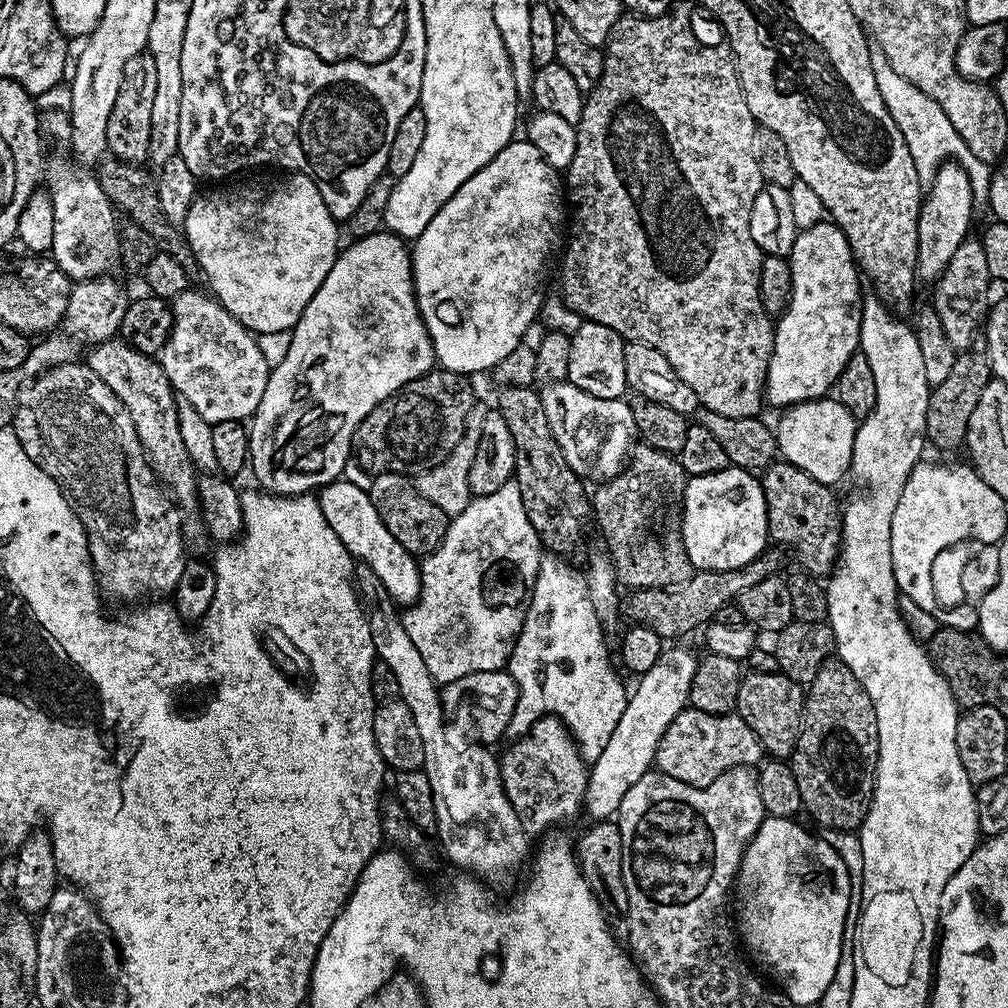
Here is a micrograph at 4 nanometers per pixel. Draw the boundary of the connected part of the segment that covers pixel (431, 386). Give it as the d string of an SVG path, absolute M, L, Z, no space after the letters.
M433 370L374 406L374 410L370 410L370 414L366 414L364 421L356 428L354 459L371 474L400 472L409 478L415 478L421 472L441 464L466 434L467 428L464 427L472 412L472 388L468 385L468 380L467 375L458 372Z

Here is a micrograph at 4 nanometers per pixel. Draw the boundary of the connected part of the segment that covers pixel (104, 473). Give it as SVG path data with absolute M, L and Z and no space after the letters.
M80 363L49 368L35 377L29 388L28 385L21 387L10 427L30 462L56 480L76 509L76 516L84 523L84 532L88 535L88 559L95 579L100 579L99 591L107 599L109 596L112 600L136 600L132 602L155 597L152 596L155 592L172 594L186 563L181 509L162 487L156 469L148 461L148 453L138 438L138 430L134 430L134 422L126 406L122 406L114 390L110 390L110 386L94 374L91 366Z

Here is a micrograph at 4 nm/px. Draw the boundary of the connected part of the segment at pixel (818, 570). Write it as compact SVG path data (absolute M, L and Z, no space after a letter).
M773 462L763 469L762 483L766 510L768 511L768 535L780 544L789 544L800 555L799 567L809 576L824 578L836 567L842 552L842 504L827 488L824 480L816 480L812 473L787 462Z

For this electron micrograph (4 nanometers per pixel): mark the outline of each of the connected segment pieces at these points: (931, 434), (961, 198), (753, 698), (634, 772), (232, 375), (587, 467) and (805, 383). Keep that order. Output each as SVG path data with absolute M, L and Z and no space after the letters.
M984 350L961 352L954 362L954 370L942 382L938 382L928 393L928 409L926 410L927 439L932 440L940 448L956 448L965 443L970 414L974 414L974 406L978 406L978 398L982 398L982 390L986 390L990 379L988 353Z
M956 162L941 164L928 186L919 210L916 273L921 281L934 282L939 279L942 270L950 262L951 255L958 250L961 242L969 237L968 230L974 207L976 201L973 198L973 187L970 186L969 176L964 168Z
M745 671L740 677L735 715L740 716L758 734L765 753L772 758L791 757L796 748L800 726L804 723L805 685L786 677L780 671L760 673Z
M669 647L660 660L637 679L640 681L636 689L631 689L626 710L622 710L622 718L618 718L618 726L614 726L614 734L610 734L610 742L606 742L606 750L590 764L586 812L592 815L593 821L615 817L622 798L626 798L626 790L655 765L658 742L662 742L666 726L678 718L682 709L689 707L688 691L697 663L697 657L692 657L686 649Z
M189 290L171 300L172 333L158 359L173 391L181 399L190 402L190 406L194 406L194 410L198 410L206 422L244 422L256 415L258 402L262 402L262 394L266 394L270 369L266 358L262 358L262 350L258 350L256 336L233 318L219 300L204 292Z
M567 382L547 385L540 392L540 401L570 470L588 482L611 478L621 471L629 457L630 444L638 434L629 401L594 398L594 394L586 394L586 390L578 390L578 386Z
M821 222L797 231L792 255L787 257L787 262L792 275L792 293L788 299L788 307L780 313L774 324L774 346L768 367L768 380L764 384L767 403L773 404L777 410L827 397L833 391L836 379L842 374L846 362L860 346L862 272L843 230L835 222Z

